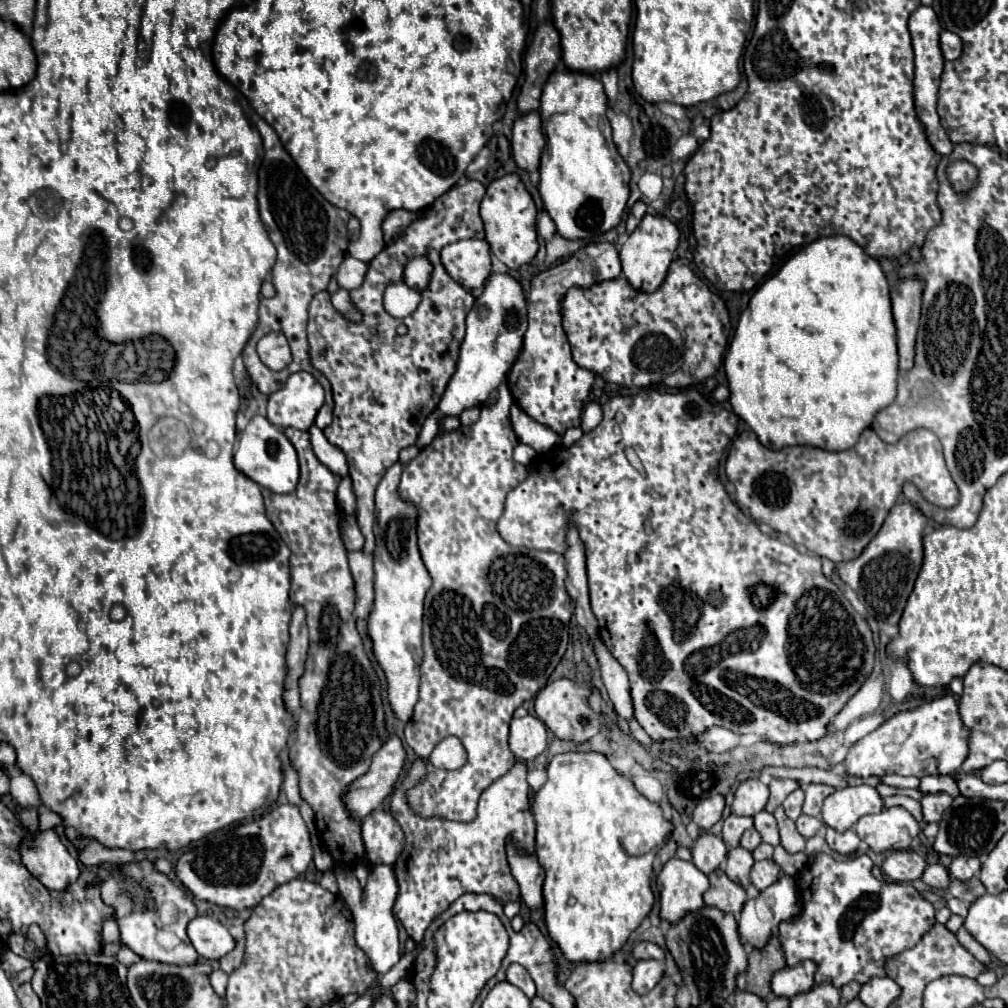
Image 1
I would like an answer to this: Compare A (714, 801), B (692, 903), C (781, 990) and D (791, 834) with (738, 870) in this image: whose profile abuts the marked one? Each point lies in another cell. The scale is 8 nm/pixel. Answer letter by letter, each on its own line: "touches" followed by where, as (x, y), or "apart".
A: apart
B: apart
C: apart
D: apart

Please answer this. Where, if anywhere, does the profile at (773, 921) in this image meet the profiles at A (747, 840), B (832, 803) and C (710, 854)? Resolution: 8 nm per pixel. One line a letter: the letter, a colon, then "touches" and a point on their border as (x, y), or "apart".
A: apart
B: apart
C: apart

